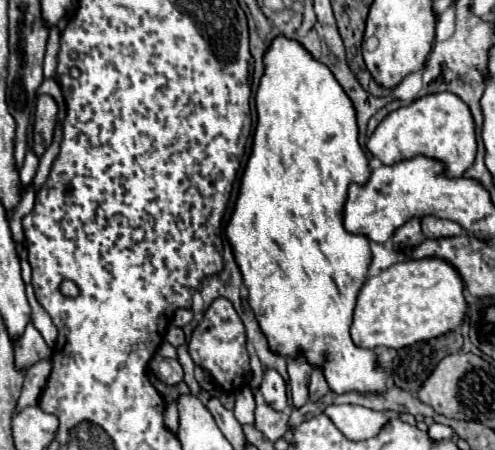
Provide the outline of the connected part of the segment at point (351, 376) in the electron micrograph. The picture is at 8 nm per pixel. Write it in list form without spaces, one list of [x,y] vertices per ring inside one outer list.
[[[278,34],[270,42],[270,46],[264,54],[264,74],[260,78],[260,86],[258,86],[258,92],[256,92],[256,110],[258,110],[258,122],[256,122],[252,152],[250,152],[248,164],[246,164],[244,174],[242,174],[240,194],[238,194],[238,200],[236,200],[234,214],[232,214],[232,218],[226,226],[226,236],[232,244],[234,258],[240,266],[244,286],[248,290],[248,302],[250,302],[254,314],[256,314],[256,320],[258,320],[262,332],[266,334],[268,344],[274,352],[278,352],[282,356],[288,356],[288,358],[302,352],[312,366],[322,368],[332,392],[336,392],[336,394],[344,394],[344,392],[350,392],[350,390],[384,392],[386,390],[386,372],[382,368],[376,368],[374,352],[366,350],[366,348],[358,348],[352,342],[352,338],[348,338],[352,316],[354,316],[354,306],[356,306],[356,296],[358,296],[358,290],[362,288],[362,284],[366,280],[366,272],[368,272],[368,266],[370,266],[370,260],[372,260],[370,240],[366,236],[350,234],[342,226],[342,210],[344,210],[344,202],[346,202],[348,184],[350,182],[364,184],[370,178],[370,170],[366,170],[368,158],[366,158],[364,150],[358,144],[356,108],[352,106],[352,100],[348,98],[348,94],[344,94],[342,86],[336,82],[336,78],[328,70],[328,66],[324,66],[322,62],[316,62],[316,58],[312,58],[312,54],[308,54],[308,50],[304,50],[304,46],[300,46],[300,42],[292,42],[290,38],[284,38],[284,34]]]

